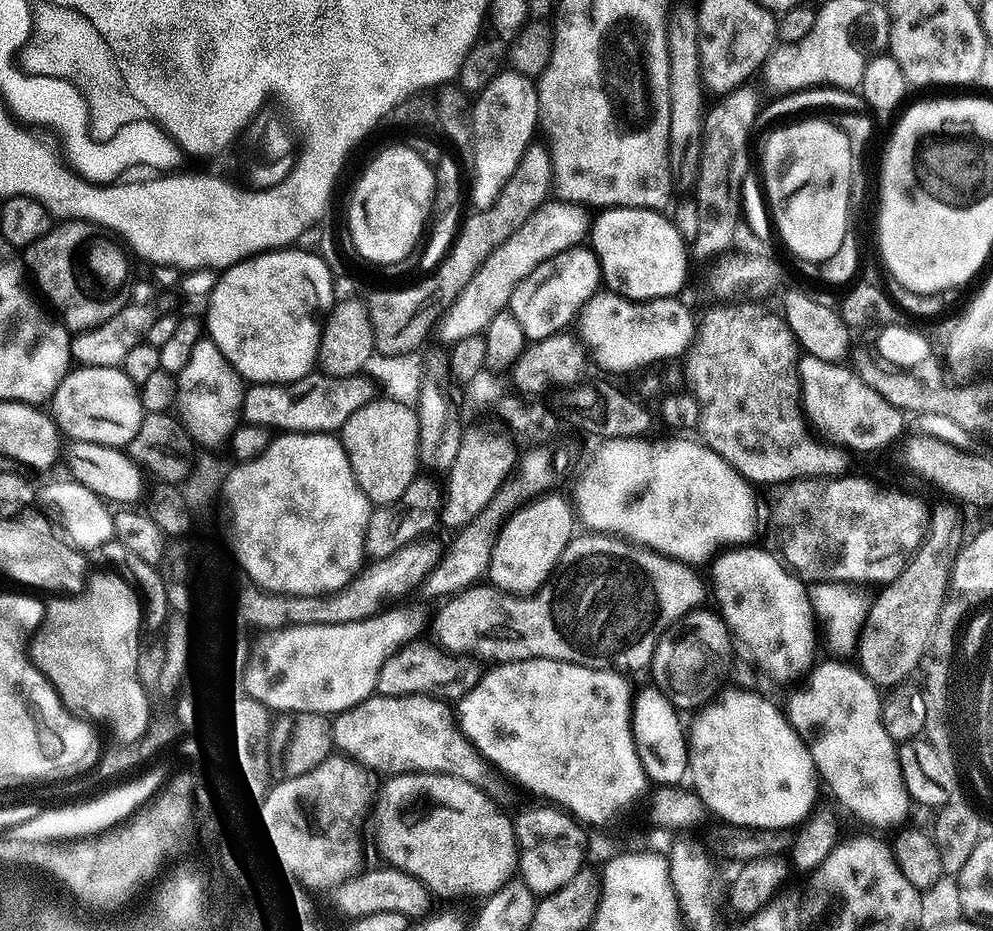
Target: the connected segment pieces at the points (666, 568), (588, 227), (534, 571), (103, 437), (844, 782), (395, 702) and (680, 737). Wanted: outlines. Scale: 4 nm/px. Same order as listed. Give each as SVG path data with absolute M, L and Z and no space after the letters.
M600 533L600 540L604 542L600 548L600 553L610 554L611 557L620 557L630 561L636 568L642 570L644 576L651 584L656 598L656 620L651 630L642 636L639 642L634 643L632 648L646 648L655 655L658 650L658 640L662 634L674 623L678 624L689 612L695 611L706 596L706 586L697 573L699 572L693 565L682 563L681 560L671 559L669 556L662 555L661 552L647 547L642 543L634 543L621 536L614 536L611 533Z
M549 198L545 200L502 246L482 262L482 266L470 278L466 290L445 311L439 325L438 332L449 336L452 342L459 342L471 336L481 335L490 326L494 314L505 311L508 300L514 294L514 286L522 282L546 258L554 258L554 254L562 254L562 250L583 245L589 239L592 230L593 217L588 216L589 209L582 204L575 204L569 200Z
M547 494L533 499L509 516L488 563L487 575L492 576L491 583L513 594L531 594L549 583L573 540L572 516L574 520L574 508L569 501L567 504L562 497Z
M76 366L62 378L62 382L56 388L56 393L50 401L50 415L56 421L57 429L68 440L98 442L102 446L123 449L134 438L134 434L138 434L138 426L142 426L146 413L140 401L139 387L134 382L130 382L130 378L126 378L123 367Z
M830 658L823 664L823 662L817 663L809 673L808 681L800 688L792 697L788 700L788 708L786 704L786 715L788 721L792 723L794 731L799 732L804 737L807 745L812 750L812 761L816 764L816 771L819 779L828 783L830 791L836 795L837 800L844 808L849 808L858 819L864 824L873 824L876 828L892 828L903 825L904 819L908 816L908 811L914 808L914 801L911 796L908 795L906 786L904 785L904 779L902 778L902 770L900 769L900 754L898 751L898 744L895 740L892 740L890 734L886 732L886 726L883 725L883 707L882 707L882 693L881 689L877 685L872 683L872 679L869 676L865 676L863 671L859 667L853 666L851 668L848 664L839 664L839 659Z
M373 694L343 713L339 720L341 746L352 755L349 757L363 762L369 769L381 768L384 774L405 772L457 776L478 786L497 802L505 802L512 796L511 790L504 785L505 777L460 731L453 709L451 712L438 698L430 696L427 700L416 700L412 712L408 712L408 700L401 696Z
M656 688L639 689L632 710L632 732L643 749L640 765L656 786L676 786L688 776L688 742L685 725L680 725L676 708Z

